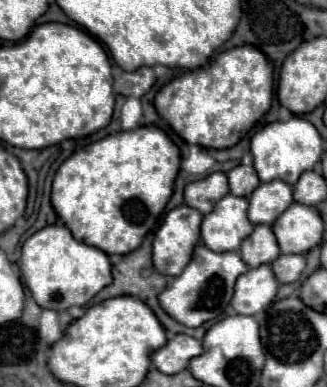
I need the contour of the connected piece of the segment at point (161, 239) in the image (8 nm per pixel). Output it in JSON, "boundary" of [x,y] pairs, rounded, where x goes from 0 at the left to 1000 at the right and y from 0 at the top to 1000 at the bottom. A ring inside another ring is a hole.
{"boundary":[[[575,530],[532,535],[471,607],[471,690],[495,711],[550,711],[612,618],[618,550]]]}

